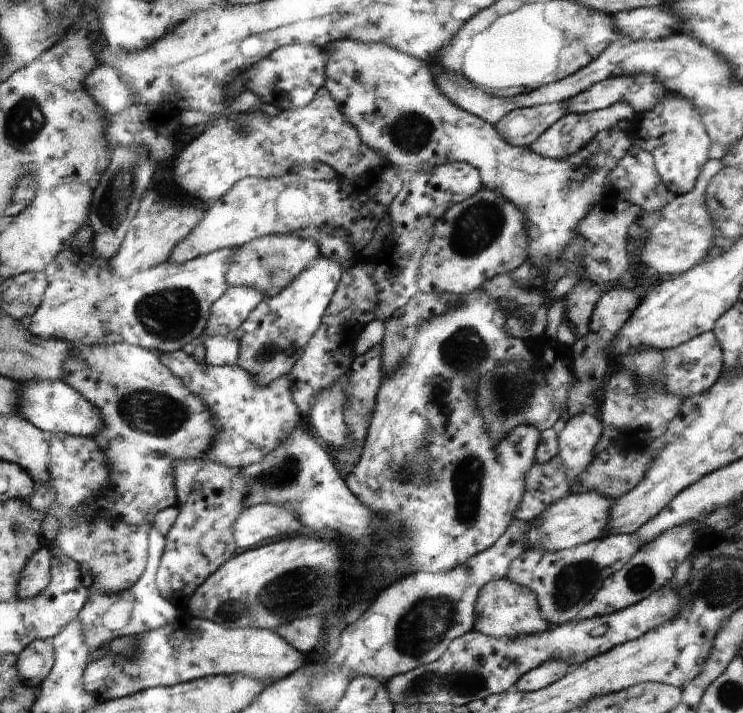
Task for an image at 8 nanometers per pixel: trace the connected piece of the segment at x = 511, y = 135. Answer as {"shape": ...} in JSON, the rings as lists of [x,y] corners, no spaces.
{"shape":[[[564,100],[542,106],[514,109],[494,126],[506,142],[514,146],[529,147],[546,129],[569,113],[568,106],[570,106],[569,100]]]}

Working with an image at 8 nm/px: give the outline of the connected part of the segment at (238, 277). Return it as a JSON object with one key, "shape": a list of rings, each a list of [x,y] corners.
{"shape":[[[273,234],[256,238],[254,242],[238,247],[234,258],[230,258],[230,286],[254,286],[262,292],[268,290],[270,298],[284,290],[296,274],[318,258],[318,246],[310,238],[300,238],[296,234]]]}

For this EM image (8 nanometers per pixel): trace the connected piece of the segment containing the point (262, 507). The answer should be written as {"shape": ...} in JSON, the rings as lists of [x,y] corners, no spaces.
{"shape":[[[266,503],[250,505],[234,520],[234,544],[238,548],[248,550],[248,548],[254,548],[258,542],[272,540],[278,534],[286,534],[290,530],[296,532],[298,528],[300,528],[300,522],[294,520],[294,514],[290,514],[290,510],[286,510],[286,508],[278,508],[276,504]]]}

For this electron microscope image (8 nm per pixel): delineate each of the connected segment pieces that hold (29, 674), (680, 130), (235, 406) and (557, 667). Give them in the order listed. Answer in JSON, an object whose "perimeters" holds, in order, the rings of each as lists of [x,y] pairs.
{"perimeters":[[[[44,639],[34,641],[18,656],[20,674],[28,680],[30,685],[36,684],[34,687],[38,689],[50,676],[57,661],[54,643],[46,642]]],[[[675,94],[666,96],[666,100],[658,102],[648,112],[636,112],[635,117],[632,128],[627,131],[633,140],[633,147],[652,154],[656,170],[670,193],[676,196],[689,193],[710,159],[709,149],[712,148],[701,111],[693,105],[693,101]]],[[[188,352],[166,354],[164,362],[176,376],[190,384],[190,390],[194,390],[194,394],[198,394],[214,414],[216,438],[212,450],[208,452],[208,460],[228,468],[246,468],[262,462],[262,458],[290,438],[288,434],[298,422],[298,408],[292,402],[288,378],[278,378],[278,382],[268,386],[258,386],[248,372],[238,366],[198,366],[198,360]]],[[[550,660],[550,662],[544,662],[542,666],[529,670],[512,688],[527,693],[546,688],[552,682],[558,681],[562,676],[566,676],[576,666],[574,662],[568,662],[568,660]]]]}

